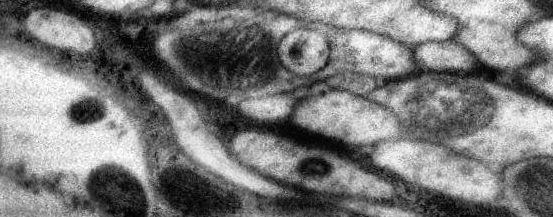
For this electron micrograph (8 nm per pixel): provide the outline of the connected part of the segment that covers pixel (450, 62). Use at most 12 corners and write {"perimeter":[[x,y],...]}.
{"perimeter":[[449,39],[413,48],[419,70],[469,74],[470,52]]}

